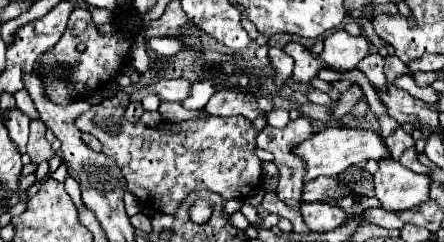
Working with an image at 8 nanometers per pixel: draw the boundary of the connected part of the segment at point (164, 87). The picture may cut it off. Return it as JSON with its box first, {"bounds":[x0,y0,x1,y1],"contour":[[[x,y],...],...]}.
{"bounds":[150,78,192,101],"contour":[[[186,78],[160,79],[150,89],[162,99],[162,101],[182,101],[186,95],[190,95],[192,83]]]}

